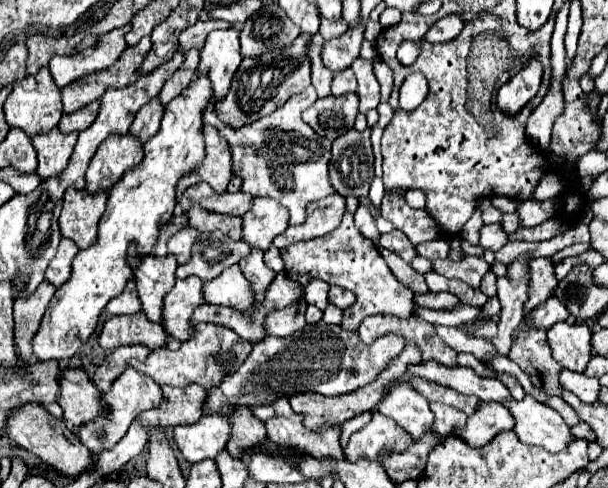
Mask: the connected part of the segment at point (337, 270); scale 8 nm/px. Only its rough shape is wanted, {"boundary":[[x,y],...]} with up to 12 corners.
{"boundary":[[350,213],[332,233],[280,249],[286,277],[318,277],[358,295],[344,329],[364,317],[414,315]]}

